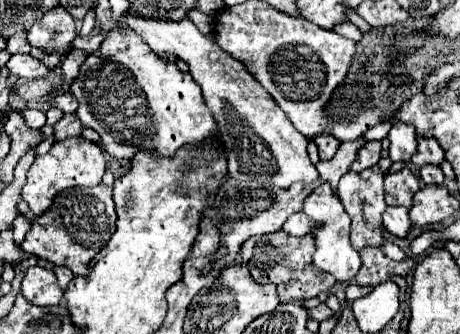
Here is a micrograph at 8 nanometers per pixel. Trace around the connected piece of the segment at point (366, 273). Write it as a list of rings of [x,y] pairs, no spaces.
[[[364,249],[360,253],[362,257],[362,267],[358,271],[358,275],[352,279],[354,285],[368,285],[368,287],[378,287],[380,283],[384,283],[386,279],[394,277],[396,273],[400,277],[410,277],[412,267],[416,267],[416,259],[414,257],[406,257],[404,261],[392,261],[388,259],[380,249]]]

